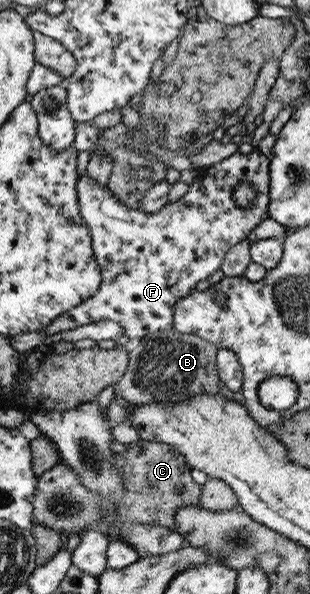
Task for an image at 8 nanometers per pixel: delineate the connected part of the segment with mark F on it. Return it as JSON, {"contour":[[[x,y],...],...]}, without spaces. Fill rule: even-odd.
{"contour":[[[237,151],[209,168],[198,170],[194,183],[184,197],[176,203],[169,202],[160,212],[152,215],[124,206],[112,191],[92,181],[87,171],[84,171],[78,184],[79,209],[83,213],[84,221],[91,226],[91,235],[95,239],[95,256],[102,269],[102,287],[95,296],[64,313],[54,323],[44,327],[40,333],[44,337],[50,337],[59,331],[71,330],[96,321],[108,321],[108,319],[118,322],[125,329],[124,335],[130,338],[131,344],[152,333],[170,331],[174,328],[175,307],[179,301],[182,301],[181,297],[196,291],[198,281],[207,280],[212,273],[220,270],[226,251],[247,240],[258,225],[270,218],[268,191],[270,191],[269,158],[260,151],[248,154]],[[216,179],[218,179],[218,217],[216,217],[216,195],[214,195]],[[240,183],[250,183],[254,189],[254,202],[248,208],[236,206],[236,185]]]}

